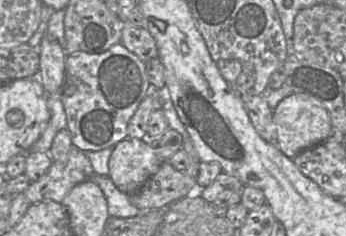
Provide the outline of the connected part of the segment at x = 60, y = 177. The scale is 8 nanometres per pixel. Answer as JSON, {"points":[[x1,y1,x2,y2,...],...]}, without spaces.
{"points":[[72,145,67,161,52,161,48,171,37,181,30,182,24,194,29,204,46,200,62,203,65,196,74,186,89,180,92,175,94,175,94,171,89,158,85,152]]}

